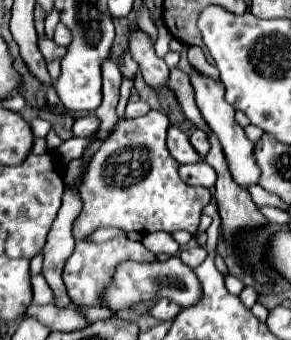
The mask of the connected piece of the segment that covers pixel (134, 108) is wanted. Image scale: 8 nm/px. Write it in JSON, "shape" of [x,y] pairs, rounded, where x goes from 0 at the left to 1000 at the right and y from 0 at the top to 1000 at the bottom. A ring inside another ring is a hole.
{"shape":[[[440,297],[440,309],[433,309],[433,344],[440,344],[440,350],[502,338],[509,326],[515,326],[515,315],[509,315],[509,303],[495,303],[495,297]]]}

